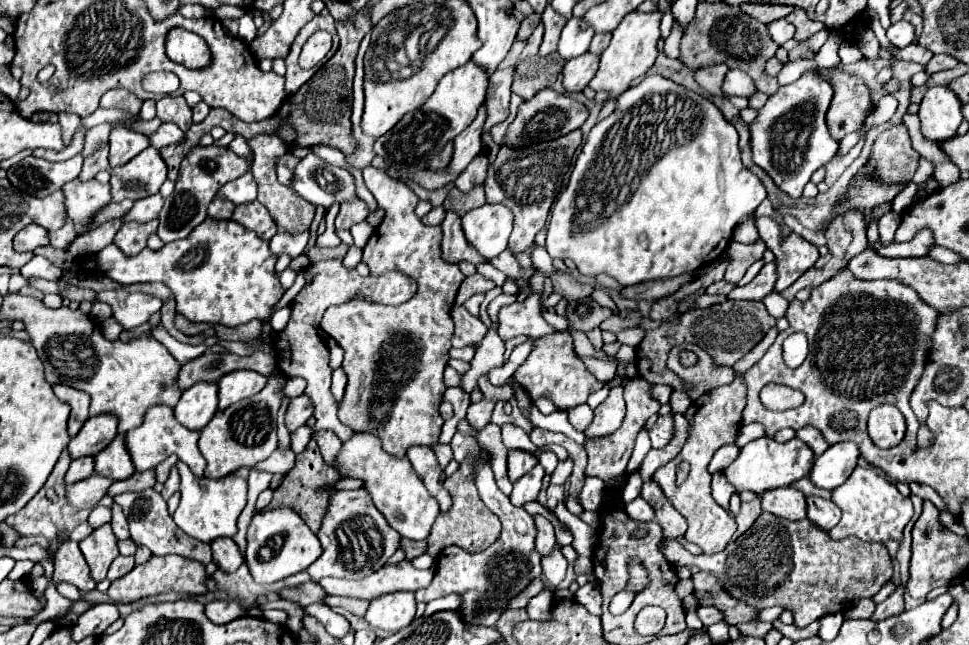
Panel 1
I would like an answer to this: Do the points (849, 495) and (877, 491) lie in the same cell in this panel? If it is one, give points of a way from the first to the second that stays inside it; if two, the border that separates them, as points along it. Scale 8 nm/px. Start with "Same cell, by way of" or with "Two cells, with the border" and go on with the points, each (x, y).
Same cell, by way of (863, 487)

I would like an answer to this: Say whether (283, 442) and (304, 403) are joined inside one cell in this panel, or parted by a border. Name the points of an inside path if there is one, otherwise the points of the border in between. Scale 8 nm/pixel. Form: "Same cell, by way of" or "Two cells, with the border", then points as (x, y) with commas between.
Two cells, with the border (291, 399), (289, 400), (289, 406), (287, 406), (287, 413), (285, 414), (285, 424), (289, 429), (289, 432), (291, 433)

